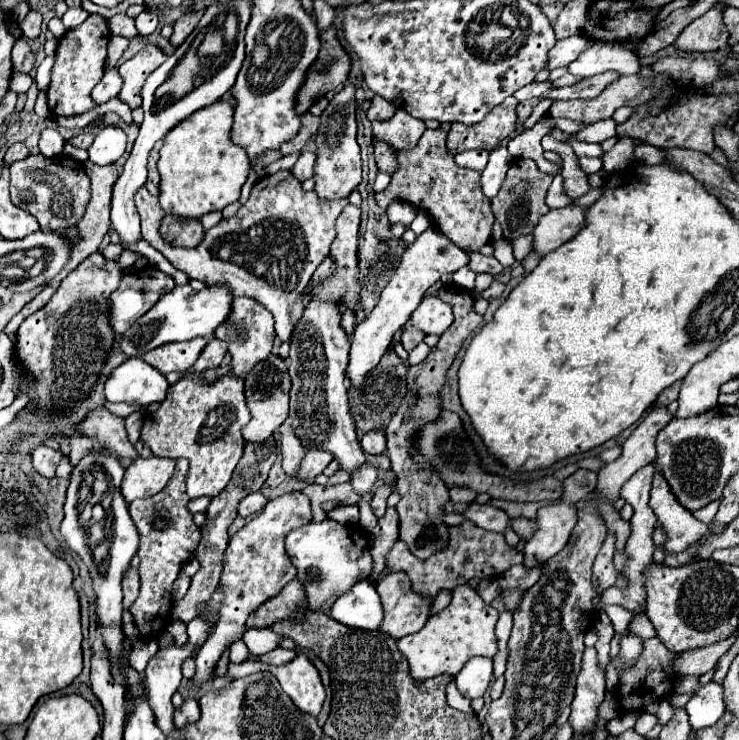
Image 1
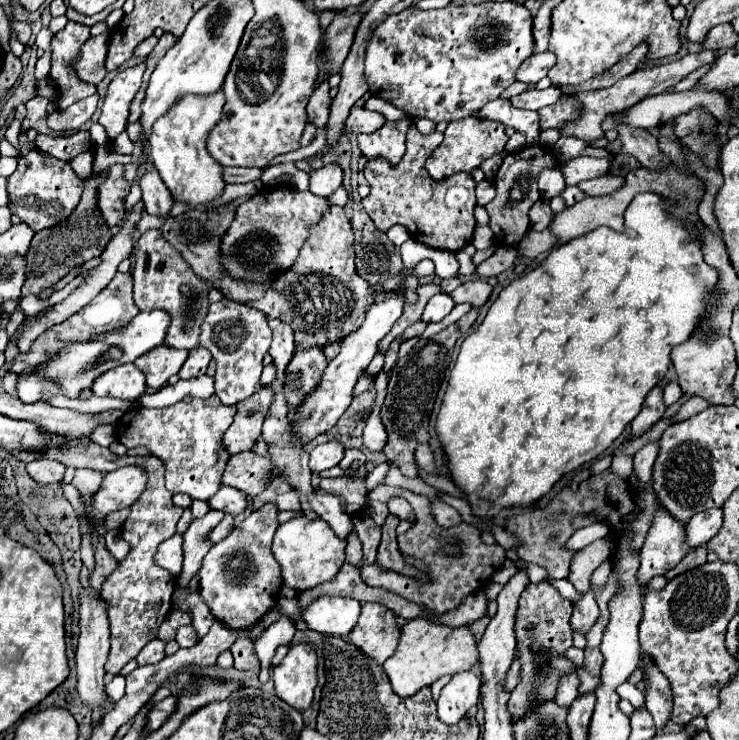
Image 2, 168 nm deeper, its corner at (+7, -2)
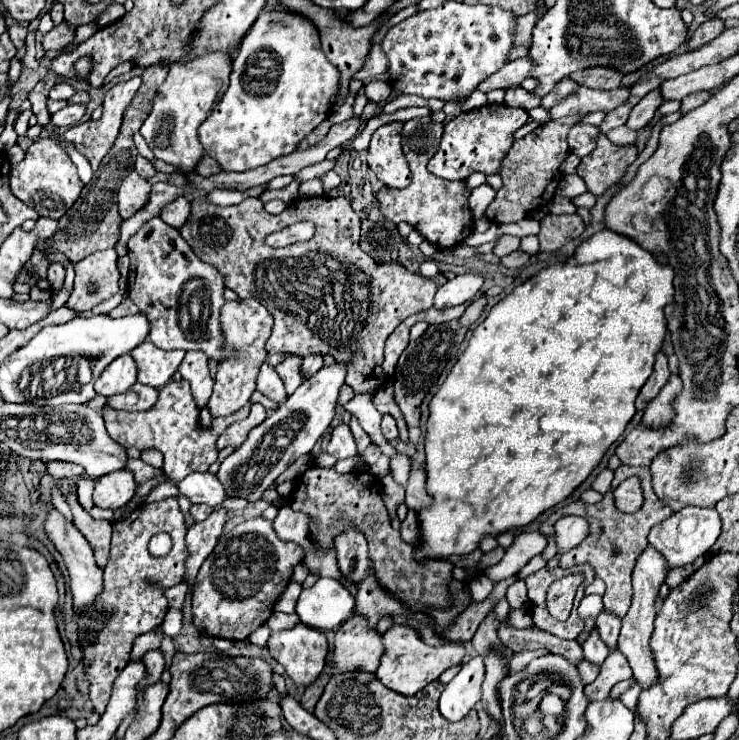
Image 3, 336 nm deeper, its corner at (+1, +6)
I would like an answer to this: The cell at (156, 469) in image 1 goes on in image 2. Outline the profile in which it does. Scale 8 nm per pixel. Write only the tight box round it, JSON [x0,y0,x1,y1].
[94,465,148,515]

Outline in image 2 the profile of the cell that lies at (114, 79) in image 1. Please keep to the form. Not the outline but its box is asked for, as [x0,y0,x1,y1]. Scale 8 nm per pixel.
[46,93,100,131]

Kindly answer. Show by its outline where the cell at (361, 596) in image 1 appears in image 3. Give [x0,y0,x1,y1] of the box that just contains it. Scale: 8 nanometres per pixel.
[296,577,354,629]

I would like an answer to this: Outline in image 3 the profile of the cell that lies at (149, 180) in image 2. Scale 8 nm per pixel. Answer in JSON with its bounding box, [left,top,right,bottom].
[160,197,190,229]

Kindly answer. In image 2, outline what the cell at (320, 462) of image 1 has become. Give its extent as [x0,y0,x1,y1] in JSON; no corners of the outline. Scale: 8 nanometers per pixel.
[310,441,344,473]

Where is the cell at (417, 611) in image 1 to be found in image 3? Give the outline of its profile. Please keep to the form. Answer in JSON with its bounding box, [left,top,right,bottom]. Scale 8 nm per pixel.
[332,615,382,675]

